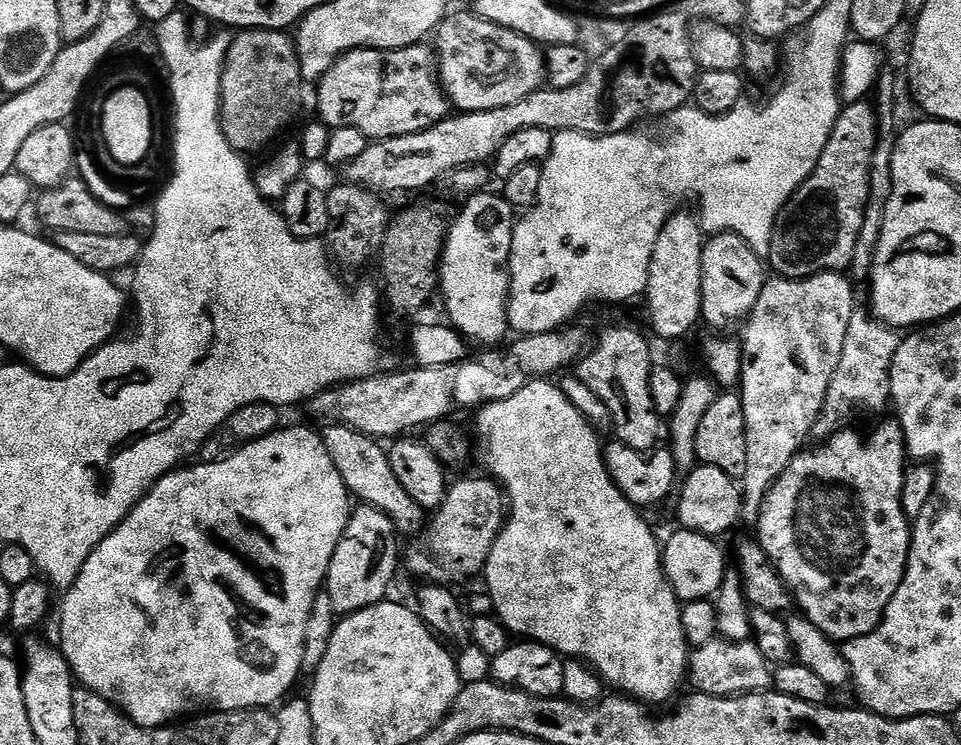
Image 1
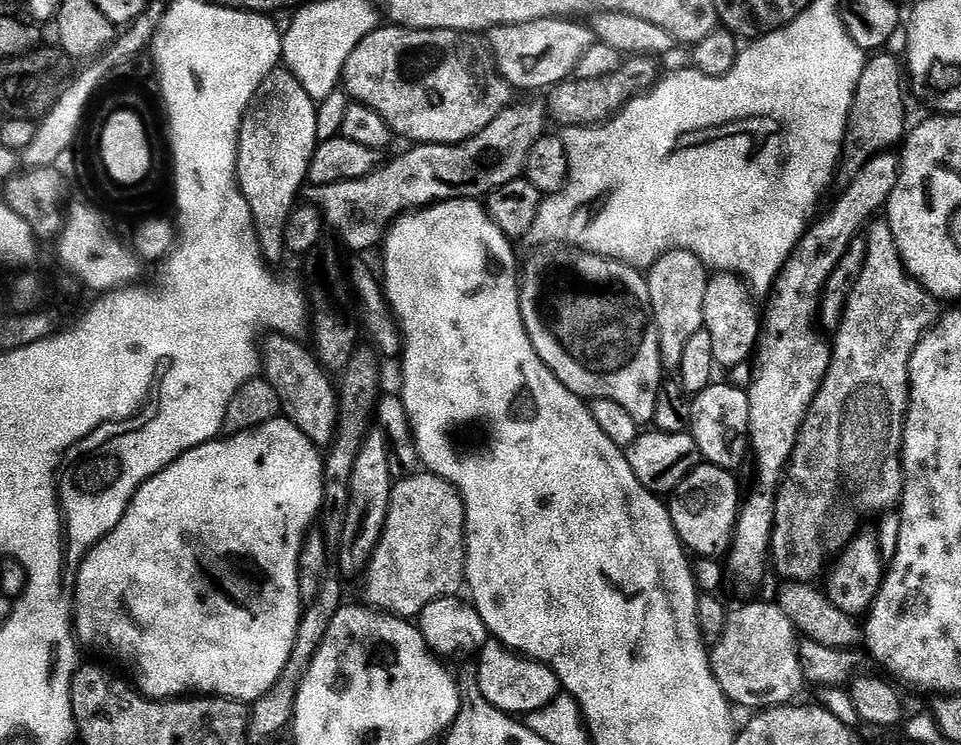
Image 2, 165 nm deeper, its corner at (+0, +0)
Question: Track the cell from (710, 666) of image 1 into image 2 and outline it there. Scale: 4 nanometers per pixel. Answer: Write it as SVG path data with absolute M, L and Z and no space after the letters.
M774 602L746 604L737 612L729 611L722 638L711 645L712 673L737 709L763 710L791 705L800 687L806 684L797 643L796 628Z

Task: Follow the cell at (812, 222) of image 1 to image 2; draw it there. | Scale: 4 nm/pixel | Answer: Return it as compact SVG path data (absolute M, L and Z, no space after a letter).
M872 54L865 59L864 69L862 70L862 78L858 78L858 86L856 87L856 93L854 94L854 102L852 103L852 108L848 112L848 129L844 135L844 147L842 149L842 172L845 172L848 178L856 177L859 171L862 170L864 166L875 156L879 156L880 153L886 152L896 147L905 139L906 127L904 128L904 123L908 120L908 112L904 109L904 88L906 92L906 76L902 71L902 64L897 57L891 56L889 54Z

